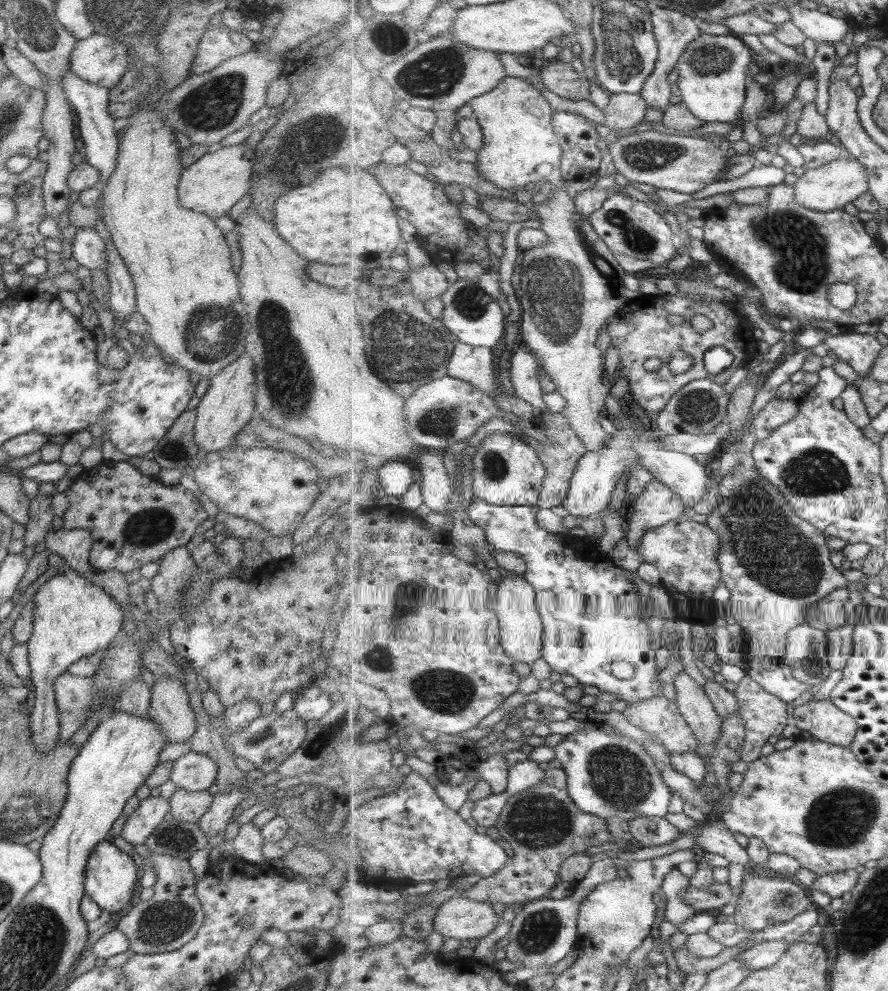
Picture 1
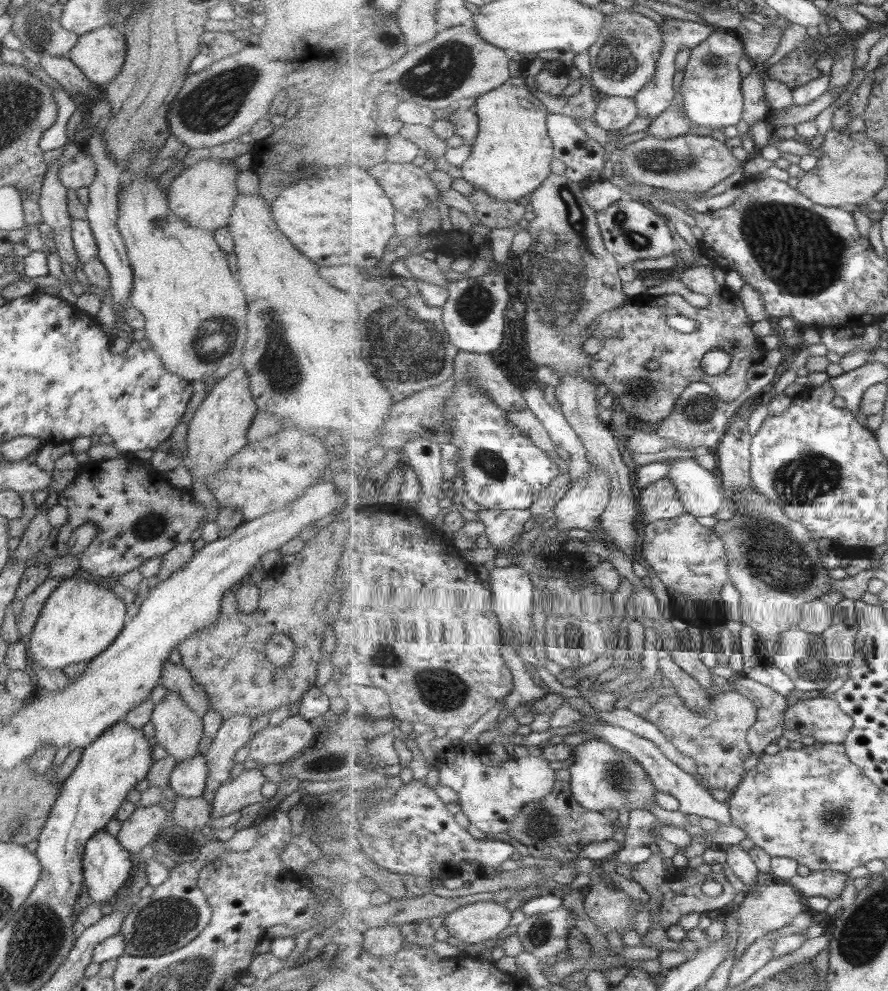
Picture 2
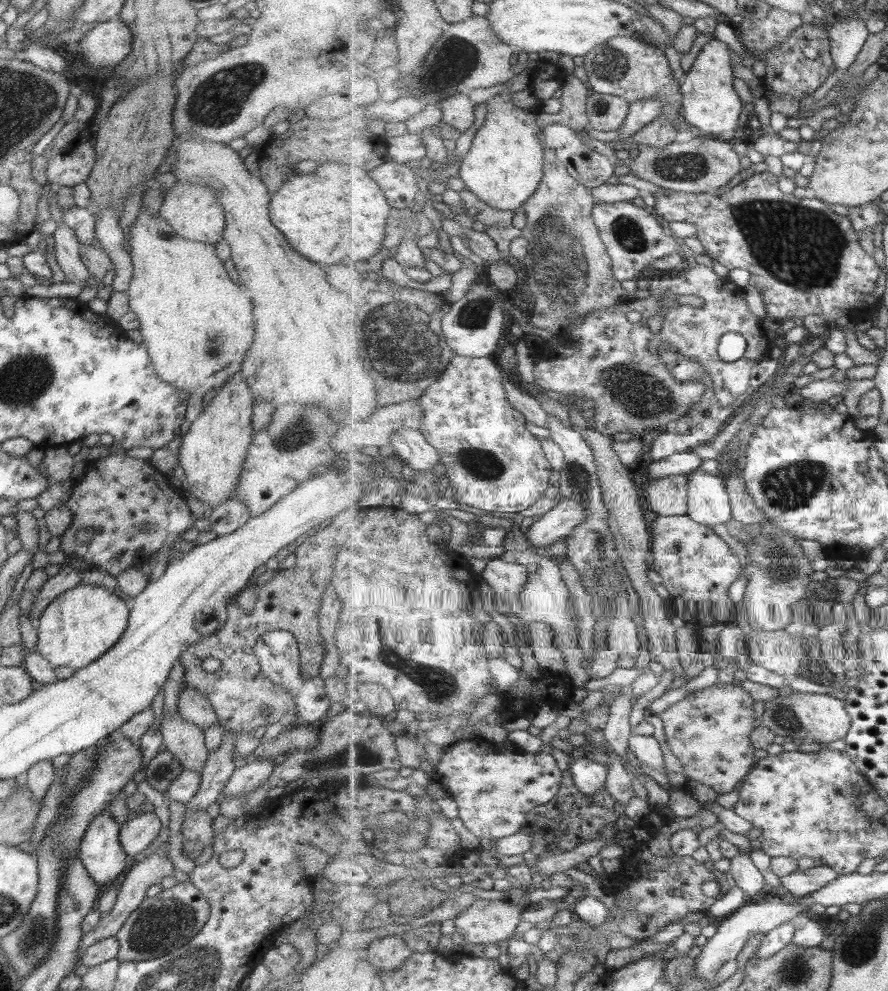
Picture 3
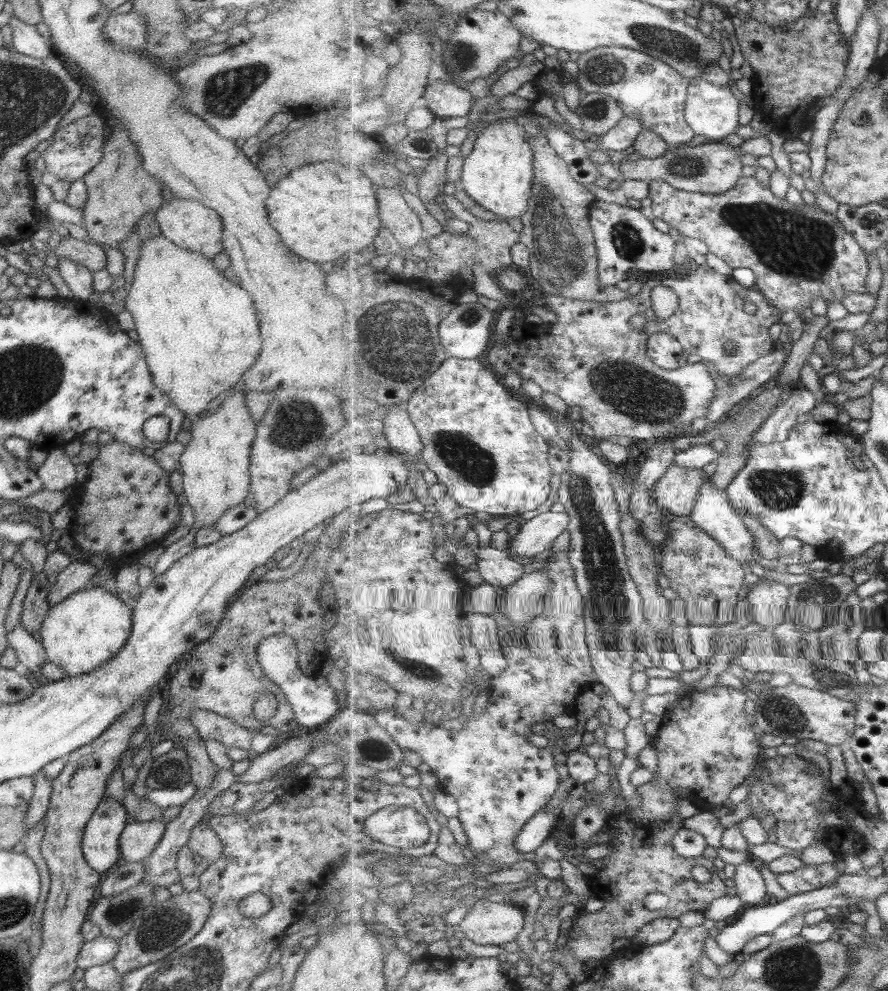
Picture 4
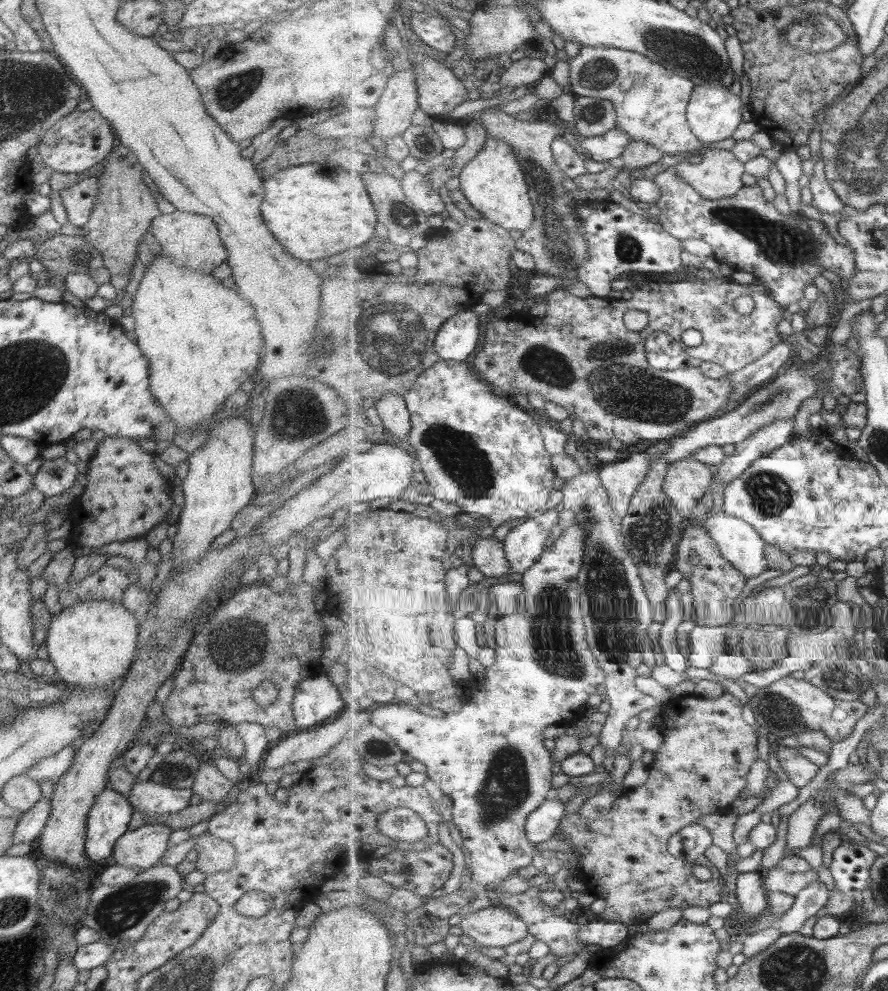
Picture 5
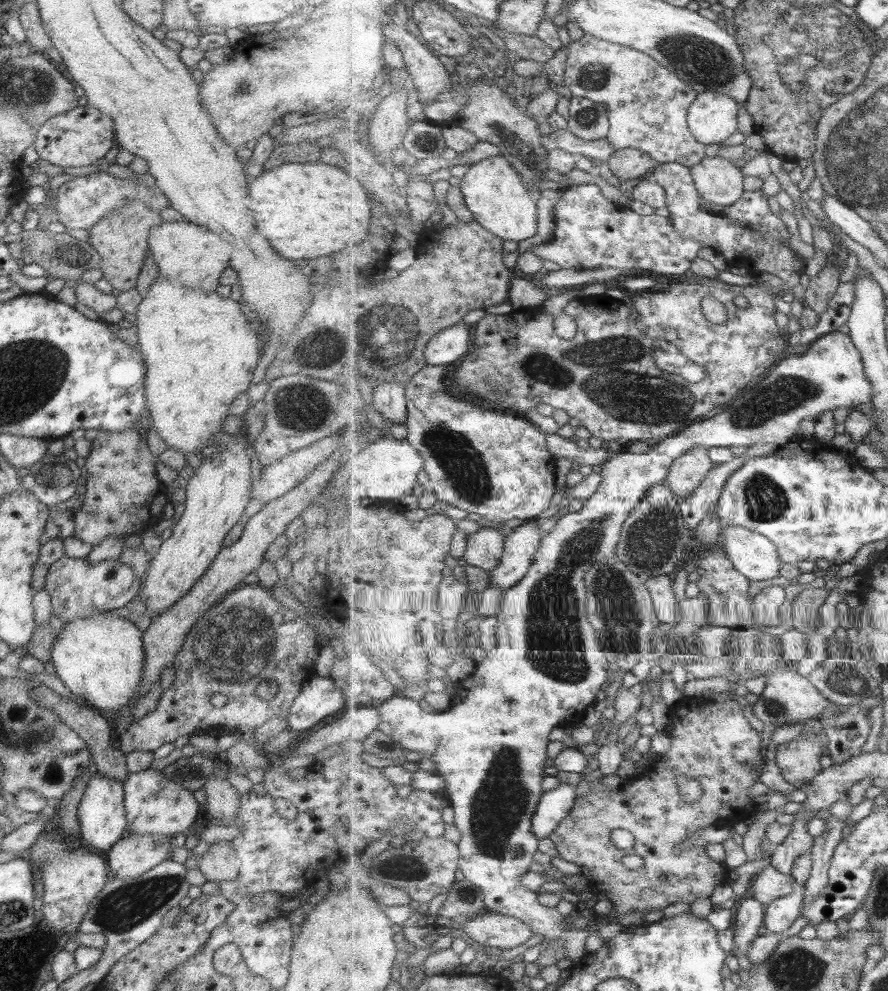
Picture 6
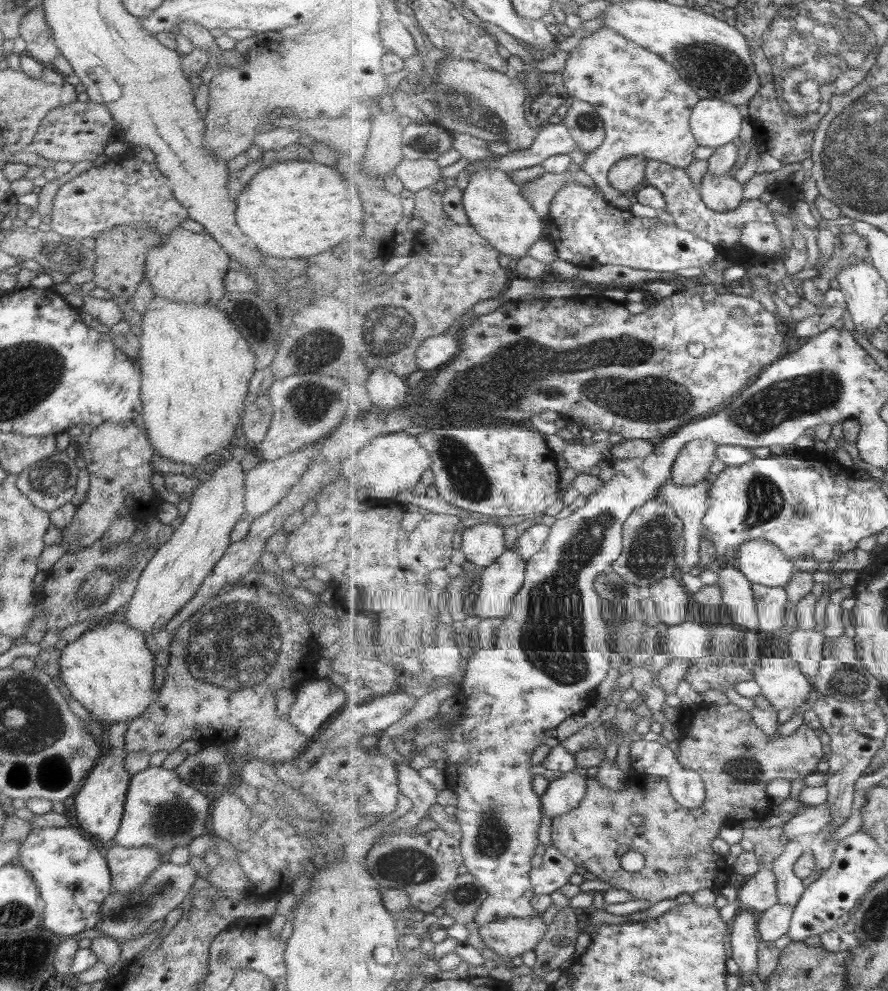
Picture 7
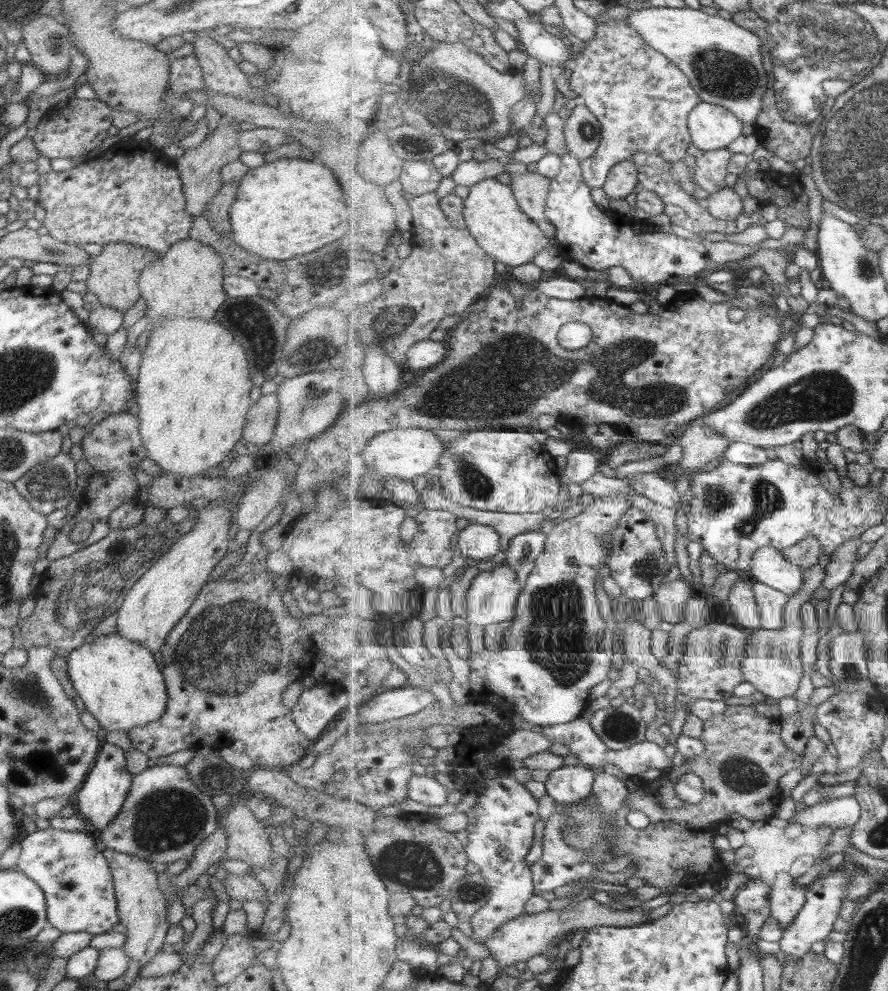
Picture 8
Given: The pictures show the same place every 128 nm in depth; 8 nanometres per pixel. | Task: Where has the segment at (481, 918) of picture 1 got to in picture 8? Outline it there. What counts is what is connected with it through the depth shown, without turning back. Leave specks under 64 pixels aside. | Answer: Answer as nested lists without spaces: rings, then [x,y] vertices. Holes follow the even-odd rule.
[[[592,897],[577,903],[568,905],[562,911],[544,911],[536,914],[524,914],[506,922],[494,934],[485,940],[490,948],[492,957],[497,960],[497,966],[513,966],[515,962],[529,960],[532,956],[543,954],[544,950],[553,942],[553,939],[560,934],[565,934],[585,926],[587,930],[593,928],[632,927],[639,926],[651,921],[647,916],[650,910],[644,911],[640,908],[625,910],[617,906],[604,906]]]

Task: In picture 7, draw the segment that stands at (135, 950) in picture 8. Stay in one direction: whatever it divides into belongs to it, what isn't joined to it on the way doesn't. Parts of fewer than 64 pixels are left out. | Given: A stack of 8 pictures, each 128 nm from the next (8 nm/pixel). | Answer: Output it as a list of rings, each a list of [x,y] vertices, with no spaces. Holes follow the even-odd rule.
[[[115,845],[105,852],[105,862],[110,872],[112,886],[119,894],[130,896],[149,874],[158,867],[160,854],[150,846],[124,847]]]

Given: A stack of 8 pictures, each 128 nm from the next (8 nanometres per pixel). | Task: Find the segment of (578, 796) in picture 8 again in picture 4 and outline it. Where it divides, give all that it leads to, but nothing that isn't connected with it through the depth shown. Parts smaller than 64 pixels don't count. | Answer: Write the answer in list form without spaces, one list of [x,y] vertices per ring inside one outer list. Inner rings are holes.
[[[539,811],[525,823],[521,834],[516,838],[516,849],[523,854],[535,852],[543,844],[543,840],[547,840],[557,821],[552,812]]]

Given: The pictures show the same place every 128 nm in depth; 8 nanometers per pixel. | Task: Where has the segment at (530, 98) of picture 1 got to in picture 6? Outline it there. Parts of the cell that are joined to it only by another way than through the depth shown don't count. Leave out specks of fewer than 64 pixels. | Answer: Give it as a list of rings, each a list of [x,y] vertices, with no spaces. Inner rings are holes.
[[[498,155],[472,164],[460,181],[465,204],[473,212],[475,221],[503,240],[517,243],[537,234],[536,196],[525,188],[521,177],[507,157]]]

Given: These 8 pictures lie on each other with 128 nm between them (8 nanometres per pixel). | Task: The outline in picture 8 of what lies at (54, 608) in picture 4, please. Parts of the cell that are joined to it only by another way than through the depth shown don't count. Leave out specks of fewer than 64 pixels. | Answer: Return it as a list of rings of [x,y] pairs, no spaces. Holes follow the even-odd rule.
[[[117,632],[109,635],[90,636],[79,648],[71,650],[65,660],[69,681],[71,681],[77,697],[83,701],[84,710],[90,712],[97,720],[101,734],[113,730],[127,732],[131,727],[141,726],[158,719],[164,711],[167,690],[160,665],[154,662],[152,653],[147,648],[143,648],[141,644],[121,638]]]

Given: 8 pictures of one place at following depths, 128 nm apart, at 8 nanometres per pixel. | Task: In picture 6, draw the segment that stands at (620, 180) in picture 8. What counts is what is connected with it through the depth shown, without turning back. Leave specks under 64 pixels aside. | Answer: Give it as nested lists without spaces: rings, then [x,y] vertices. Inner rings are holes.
[[[625,148],[617,150],[607,164],[612,174],[623,182],[647,174],[654,169],[657,162],[637,148]]]

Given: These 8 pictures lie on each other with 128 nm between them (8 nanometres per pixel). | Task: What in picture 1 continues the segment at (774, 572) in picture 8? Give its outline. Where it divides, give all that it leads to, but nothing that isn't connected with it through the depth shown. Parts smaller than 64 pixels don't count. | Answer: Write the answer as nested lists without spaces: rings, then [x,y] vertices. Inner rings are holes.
[[[621,414],[619,416],[611,418],[617,431],[611,435],[606,442],[604,449],[598,451],[587,451],[585,456],[579,459],[578,467],[576,468],[575,474],[572,478],[572,485],[570,494],[567,500],[563,502],[563,507],[570,512],[571,515],[576,517],[593,517],[600,516],[601,512],[607,510],[607,506],[611,504],[611,494],[615,490],[615,486],[619,484],[619,480],[623,478],[623,474],[630,470],[632,467],[642,466],[652,472],[654,478],[659,482],[666,484],[671,490],[685,503],[689,503],[691,506],[698,504],[703,500],[703,496],[707,494],[709,489],[709,469],[707,465],[701,465],[693,456],[689,453],[677,452],[673,449],[668,449],[666,446],[661,446],[661,439],[663,434],[657,430],[651,428],[648,432],[641,432],[641,424],[635,424],[633,420],[629,418],[621,420]]]

